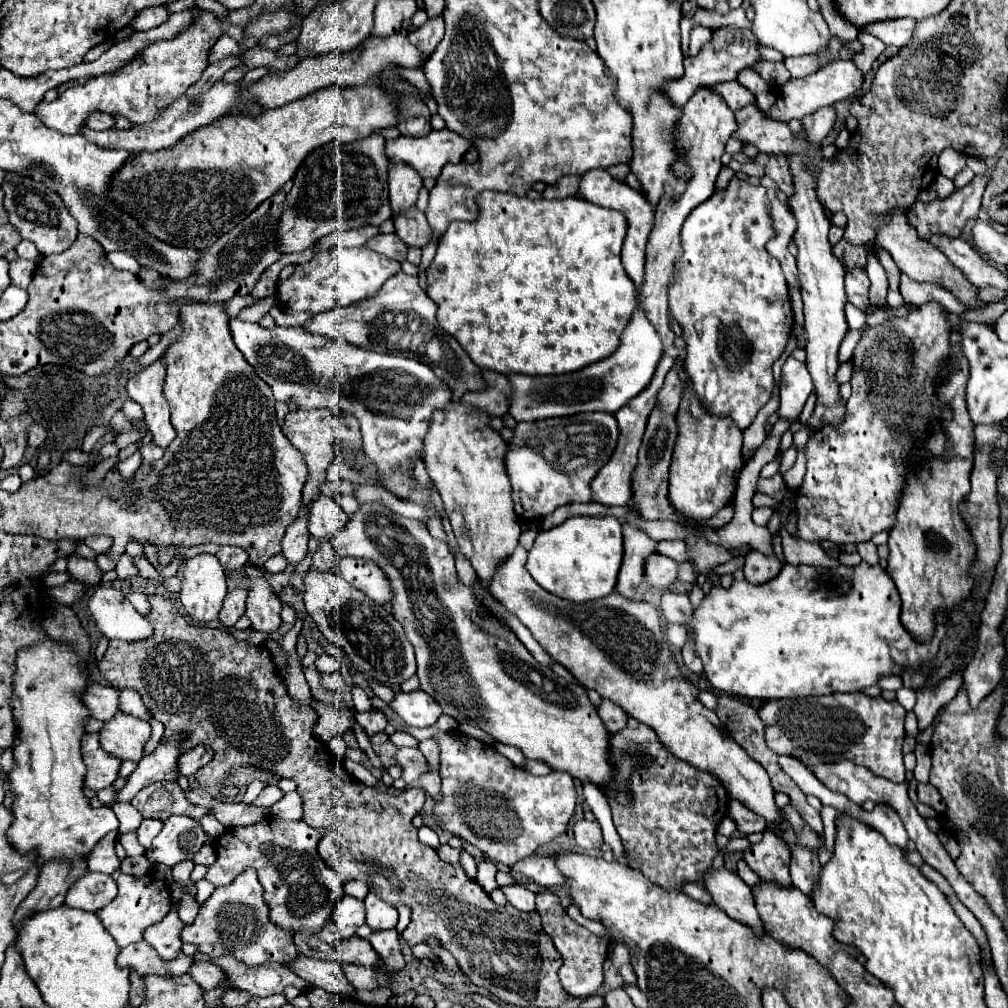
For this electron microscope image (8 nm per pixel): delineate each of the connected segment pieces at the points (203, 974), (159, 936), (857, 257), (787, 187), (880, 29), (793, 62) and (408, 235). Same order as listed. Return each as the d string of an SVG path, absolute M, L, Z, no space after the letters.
M194 958L196 962L192 964L190 968L190 976L202 986L202 990L212 990L216 986L220 986L220 982L224 980L224 970L208 960L200 960L200 958Z
M172 906L160 924L154 924L154 928L148 928L144 932L144 940L158 952L162 960L174 960L182 952L182 926L184 922L178 918L176 906Z
M840 240L834 246L834 254L840 258L840 262L846 268L864 268L866 266L866 246L854 246L848 244L846 240Z
M758 154L756 158L752 158L752 162L760 164L764 168L766 176L772 178L784 194L792 194L792 176L790 176L788 160L784 156L780 156L780 154Z
M900 18L900 20L882 20L882 22L868 24L864 30L874 34L876 38L880 38L888 46L902 48L912 40L914 28L916 28L916 20Z
M798 56L798 58L784 58L786 68L792 72L792 78L804 78L820 68L820 56Z
M412 208L412 212L408 212L408 216L394 216L392 222L396 226L396 234L408 246L422 248L422 246L426 246L430 242L432 228L430 228L426 216L418 208Z

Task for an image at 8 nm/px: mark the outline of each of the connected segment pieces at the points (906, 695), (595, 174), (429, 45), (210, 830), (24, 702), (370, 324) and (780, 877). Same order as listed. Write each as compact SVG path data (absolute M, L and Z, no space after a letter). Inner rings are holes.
M904 687L904 693L897 693L896 700L900 702L906 710L912 710L914 704L916 704L917 697L913 690Z
M600 168L592 170L592 172L586 172L582 176L578 196L584 198L584 200L588 200L588 202L594 202L594 204L600 204L600 206L606 206L606 208L614 208L614 210L622 212L628 218L628 236L626 236L624 248L622 248L622 266L624 266L626 274L630 276L630 280L634 282L636 294L640 294L640 288L642 288L642 282L644 282L644 254L646 254L648 236L652 232L654 206L648 204L648 200L638 190L630 188L622 180L612 178L606 170L600 170Z
M438 14L434 18L428 18L428 22L424 26L420 26L416 32L408 32L408 38L412 44L416 44L418 48L424 48L424 56L428 58L432 54L432 50L438 46L438 42L444 36L444 16Z
M206 814L206 816L202 816L200 818L200 824L202 824L202 828L204 828L204 832L210 836L210 838L218 838L220 834L224 834L224 826L212 816L212 814Z
M52 638L24 648L16 658L14 684L12 708L20 738L14 746L18 766L10 772L10 782L18 798L14 802L14 822L8 830L8 840L20 852L36 848L38 864L52 858L88 858L98 840L118 830L118 818L110 808L90 808L82 792L84 762L80 756L80 740L84 720L90 712L80 702L80 692L84 692L88 682L80 674L78 656L68 644Z
M398 272L380 288L380 292L376 292L376 296L360 300L348 308L314 314L302 328L328 340L346 340L348 344L364 350L420 360L428 364L432 372L452 390L454 400L460 400L460 396L466 392L484 390L486 380L480 366L472 362L454 336L440 328L436 322L436 312L438 304L430 300L428 294L420 288L418 276Z
M770 830L764 832L764 838L758 844L752 844L746 852L744 852L744 860L746 864L762 878L762 880L776 880L780 886L792 886L790 882L790 872L788 872L788 864L790 864L790 852L788 852L788 844L784 840L780 840L776 834L772 834Z

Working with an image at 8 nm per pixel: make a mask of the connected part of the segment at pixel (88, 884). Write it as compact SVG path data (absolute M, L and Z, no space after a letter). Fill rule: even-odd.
M88 872L66 894L66 904L86 912L98 912L116 896L116 882L108 874Z

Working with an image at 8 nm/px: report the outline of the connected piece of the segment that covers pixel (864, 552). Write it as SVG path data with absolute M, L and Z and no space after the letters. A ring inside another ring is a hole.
M871 540L857 544L857 551L868 564L875 565L879 563L877 546Z

